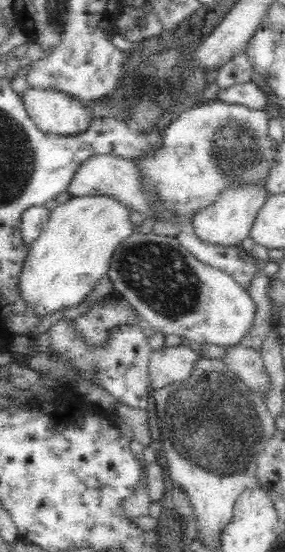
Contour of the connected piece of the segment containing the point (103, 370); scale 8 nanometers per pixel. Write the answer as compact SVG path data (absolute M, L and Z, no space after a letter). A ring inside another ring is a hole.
M61 319L52 325L50 337L52 337L52 353L68 355L74 365L78 365L82 371L87 371L90 367L98 367L98 386L106 389L121 404L130 408L138 408L146 411L148 400L150 400L150 377L149 377L149 358L153 349L148 345L148 337L142 333L142 324L136 326L120 326L114 328L108 344L104 346L87 346L81 344L79 338L71 334L72 320Z

